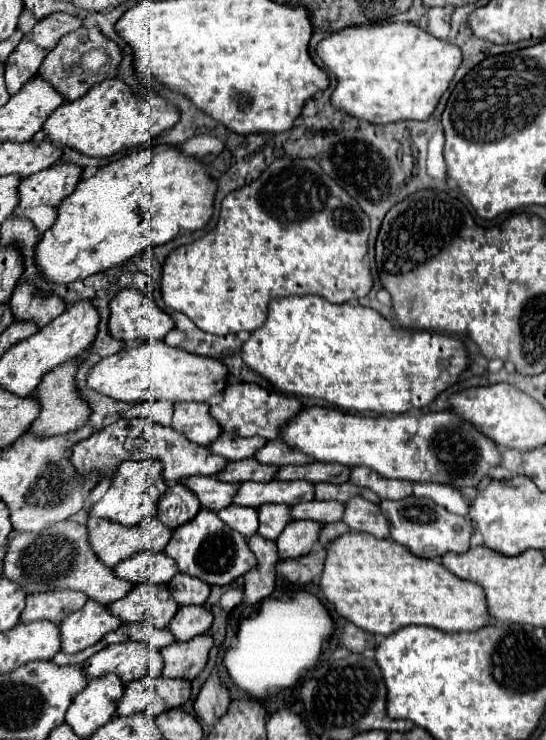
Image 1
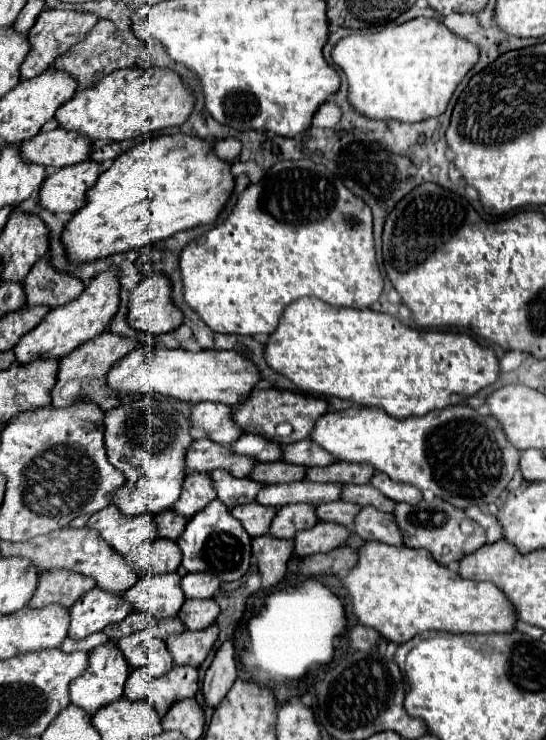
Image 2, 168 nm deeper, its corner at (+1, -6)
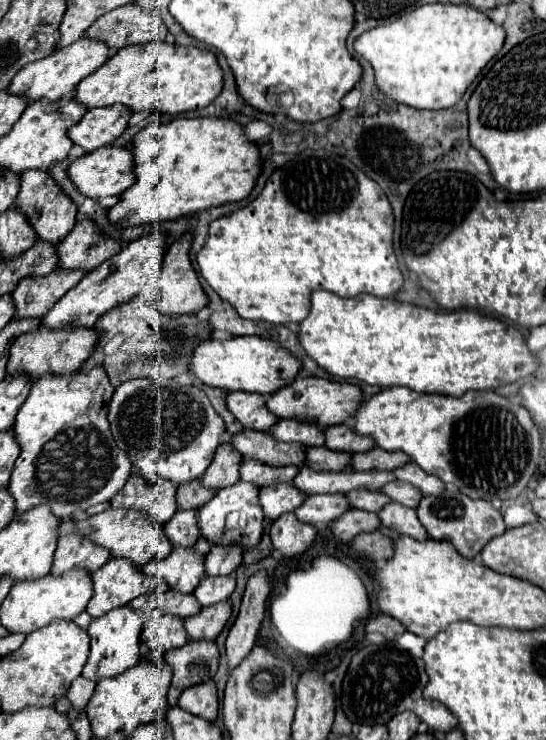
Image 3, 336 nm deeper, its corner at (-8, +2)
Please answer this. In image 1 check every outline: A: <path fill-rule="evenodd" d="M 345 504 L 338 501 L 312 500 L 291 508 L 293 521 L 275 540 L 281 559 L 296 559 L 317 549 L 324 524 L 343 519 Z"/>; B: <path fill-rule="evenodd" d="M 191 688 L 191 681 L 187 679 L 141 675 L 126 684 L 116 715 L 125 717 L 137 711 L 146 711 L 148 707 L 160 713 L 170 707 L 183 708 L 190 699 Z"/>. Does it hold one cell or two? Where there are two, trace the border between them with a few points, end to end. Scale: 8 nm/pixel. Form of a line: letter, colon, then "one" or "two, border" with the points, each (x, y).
A: two, border (293, 520), (312, 518), (324, 523)
B: one

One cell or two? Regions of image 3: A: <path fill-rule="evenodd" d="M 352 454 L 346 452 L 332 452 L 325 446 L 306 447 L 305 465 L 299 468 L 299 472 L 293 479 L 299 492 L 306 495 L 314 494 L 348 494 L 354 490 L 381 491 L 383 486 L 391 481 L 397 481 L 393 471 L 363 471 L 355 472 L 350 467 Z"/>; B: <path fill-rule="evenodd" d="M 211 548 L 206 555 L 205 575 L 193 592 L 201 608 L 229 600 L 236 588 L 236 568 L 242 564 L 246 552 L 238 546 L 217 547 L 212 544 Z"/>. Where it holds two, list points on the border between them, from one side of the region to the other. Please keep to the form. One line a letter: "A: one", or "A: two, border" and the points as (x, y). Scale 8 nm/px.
A: two, border (305, 465), (320, 471), (339, 471), (349, 467)
B: two, border (234, 572), (232, 571), (226, 575), (205, 574)

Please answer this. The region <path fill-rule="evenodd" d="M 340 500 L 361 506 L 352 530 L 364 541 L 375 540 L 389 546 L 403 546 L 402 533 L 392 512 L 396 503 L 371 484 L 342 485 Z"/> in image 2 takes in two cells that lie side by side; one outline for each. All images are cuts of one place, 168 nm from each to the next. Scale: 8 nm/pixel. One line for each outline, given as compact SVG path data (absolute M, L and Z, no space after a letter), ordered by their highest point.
M371 484L342 485L340 500L356 503L357 505L375 507L378 511L393 512L396 503L385 497Z
M363 506L354 519L352 530L364 541L375 540L389 546L403 546L402 533L392 512Z

